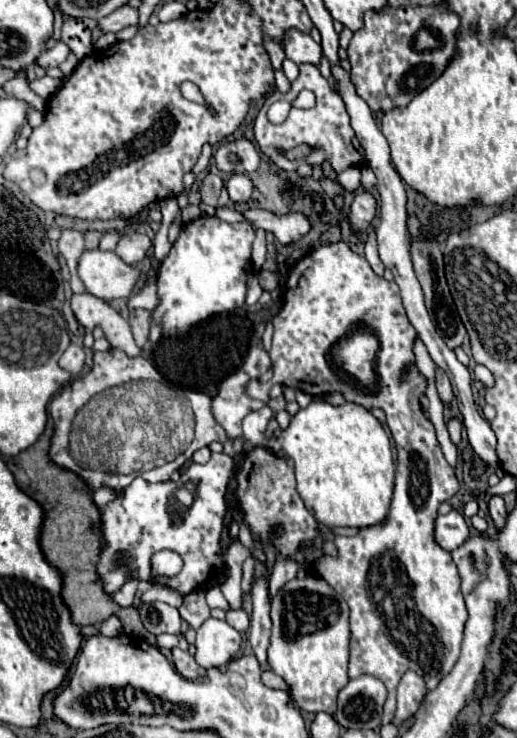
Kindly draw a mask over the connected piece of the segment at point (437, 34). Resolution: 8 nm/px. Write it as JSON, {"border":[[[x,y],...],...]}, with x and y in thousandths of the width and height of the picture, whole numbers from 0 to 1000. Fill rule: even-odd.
{"border":[[[747,8],[735,16],[712,16],[704,19],[704,35],[685,43],[677,62],[673,62],[673,81],[681,87],[681,111],[689,111],[689,122],[696,133],[708,136],[708,141],[720,149],[758,149],[766,144],[785,144],[793,136],[801,136],[824,117],[832,117],[839,108],[855,103],[855,98],[867,92],[867,84],[882,76],[882,60],[886,60],[886,41],[890,41],[890,24],[878,16],[867,16],[851,8],[774,8],[754,11]]]}

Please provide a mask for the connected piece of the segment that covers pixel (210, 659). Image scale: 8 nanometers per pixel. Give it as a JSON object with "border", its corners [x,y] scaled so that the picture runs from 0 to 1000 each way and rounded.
{"border":[[[402,837],[379,859],[379,897],[395,905],[437,902],[464,883],[468,862],[437,840]]]}

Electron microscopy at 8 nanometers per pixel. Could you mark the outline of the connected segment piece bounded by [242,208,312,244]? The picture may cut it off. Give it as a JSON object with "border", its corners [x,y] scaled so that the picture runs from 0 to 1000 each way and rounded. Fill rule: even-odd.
{"border":[[[480,282],[468,287],[476,301],[491,306],[491,312],[507,309],[515,314],[526,314],[545,331],[561,331],[569,325],[580,325],[600,312],[600,295],[588,290],[557,290],[557,293],[534,293],[518,285],[503,282]]]}

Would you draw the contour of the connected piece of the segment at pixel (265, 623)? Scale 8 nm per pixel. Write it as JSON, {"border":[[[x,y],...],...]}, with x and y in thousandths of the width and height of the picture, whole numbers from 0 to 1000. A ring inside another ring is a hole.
{"border":[[[495,786],[487,797],[487,818],[491,829],[484,837],[484,873],[491,881],[491,889],[503,897],[507,908],[518,908],[515,881],[522,875],[522,859],[526,859],[526,840],[522,840],[522,813],[518,813],[518,786]]]}

